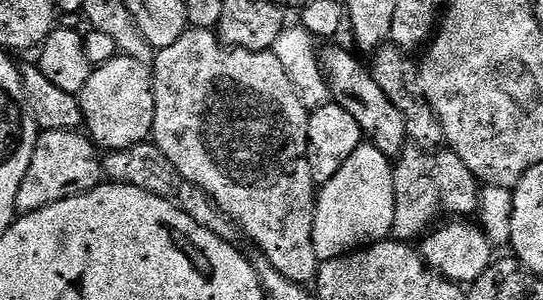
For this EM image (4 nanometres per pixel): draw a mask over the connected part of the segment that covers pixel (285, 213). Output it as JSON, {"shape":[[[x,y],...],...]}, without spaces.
{"shape":[[[188,28],[176,44],[168,44],[168,48],[157,51],[152,63],[152,77],[154,79],[154,129],[152,141],[154,145],[172,160],[172,168],[184,176],[184,180],[192,180],[224,211],[229,218],[235,219],[243,235],[247,234],[255,242],[257,253],[268,256],[272,260],[272,268],[276,272],[284,272],[288,280],[296,280],[303,284],[310,284],[317,279],[319,261],[316,248],[312,244],[312,228],[314,227],[314,204],[316,201],[316,184],[312,180],[312,168],[308,164],[308,124],[311,111],[300,100],[288,72],[284,72],[284,64],[276,60],[276,56],[269,50],[245,50],[239,46],[227,46],[213,29],[199,30]]]}

